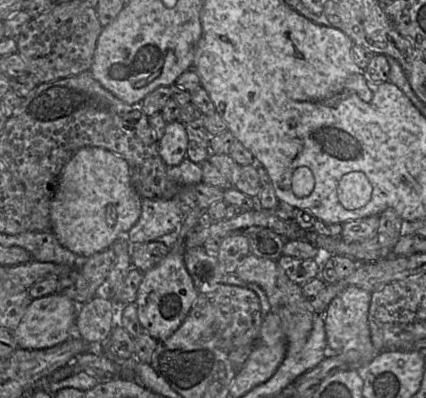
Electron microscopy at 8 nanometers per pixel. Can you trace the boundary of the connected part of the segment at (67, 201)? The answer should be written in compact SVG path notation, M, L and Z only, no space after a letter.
M82 147L64 165L58 176L57 183L50 203L51 232L56 236L56 238L62 246L64 246L65 248L67 248L68 250L72 251L74 254L80 257L89 258L90 256L111 247L114 241L127 234L127 232L138 221L141 215L141 200L142 198L132 185L129 164L125 159L118 156L114 152L104 149L102 147Z

